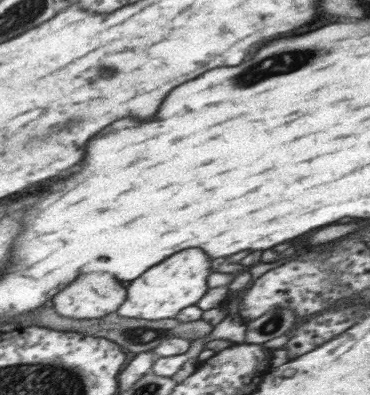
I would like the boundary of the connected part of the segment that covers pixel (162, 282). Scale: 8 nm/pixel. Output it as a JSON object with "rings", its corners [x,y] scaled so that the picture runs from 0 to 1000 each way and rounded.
{"rings":[[[514,630],[514,635],[492,635],[481,646],[465,646],[459,656],[446,656],[438,671],[416,673],[395,686],[381,704],[341,719],[346,752],[341,752],[338,767],[327,772],[327,782],[319,785],[319,797],[405,813],[476,805],[476,797],[486,795],[492,785],[527,775],[562,742],[562,701],[568,701],[568,691],[578,689],[568,671],[573,671],[573,661],[546,630]]]}

